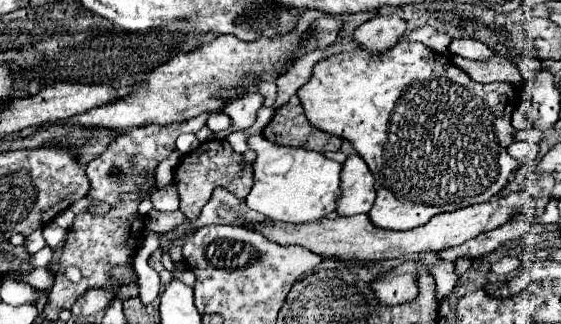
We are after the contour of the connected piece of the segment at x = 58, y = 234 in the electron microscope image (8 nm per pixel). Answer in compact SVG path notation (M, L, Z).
M51 221L49 225L43 227L43 237L49 247L55 247L57 243L61 243L65 239L65 235L67 235L67 231L63 227L59 227L55 221Z

